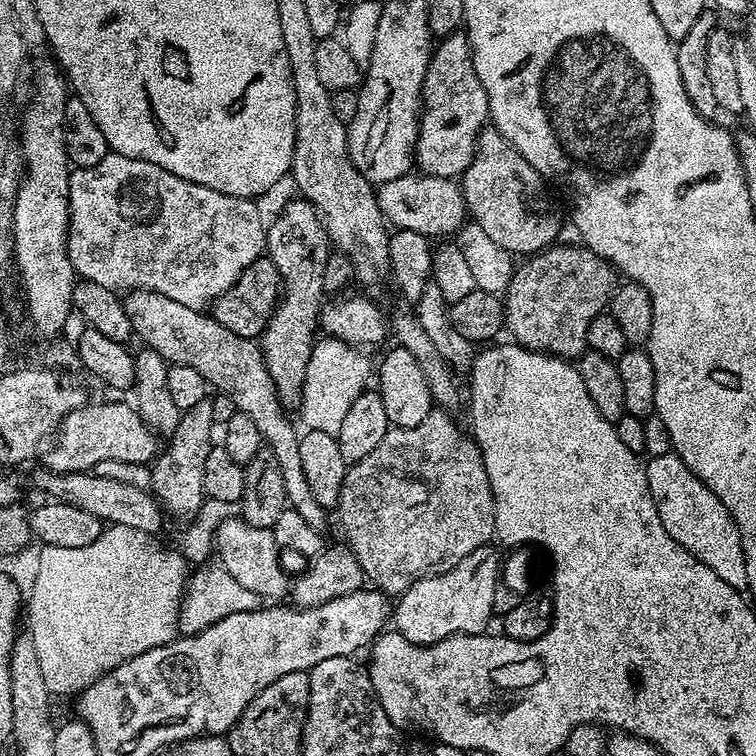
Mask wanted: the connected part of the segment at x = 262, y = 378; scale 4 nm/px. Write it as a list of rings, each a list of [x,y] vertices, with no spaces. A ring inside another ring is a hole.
[[[144,288],[129,291],[122,300],[124,312],[130,318],[133,333],[141,336],[147,347],[152,348],[169,365],[190,366],[198,370],[202,378],[219,395],[228,396],[234,402],[237,412],[254,418],[254,426],[262,438],[270,445],[278,470],[282,470],[282,482],[286,482],[286,494],[290,507],[306,522],[316,529],[323,529],[326,510],[314,498],[310,482],[306,482],[306,473],[302,470],[302,457],[298,451],[301,433],[284,413],[285,405],[276,394],[270,374],[264,365],[264,356],[255,339],[247,340],[234,330],[226,330],[210,314],[182,306],[157,292],[148,292]]]

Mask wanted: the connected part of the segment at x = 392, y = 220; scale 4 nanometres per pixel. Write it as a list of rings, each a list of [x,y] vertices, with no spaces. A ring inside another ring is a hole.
[[[409,174],[406,176],[403,176],[402,178],[396,178],[394,182],[386,182],[385,184],[379,185],[375,189],[376,198],[377,198],[377,204],[380,207],[381,214],[384,216],[385,221],[393,229],[406,229],[406,230],[412,230],[414,232],[417,232],[417,234],[424,235],[429,238],[435,238],[435,236],[444,236],[440,238],[448,238],[451,236],[448,236],[451,234],[459,233],[460,229],[465,227],[466,224],[466,209],[464,207],[464,193],[460,191],[459,183],[455,179],[447,180],[446,178],[438,178],[437,176],[425,176],[423,174]]]

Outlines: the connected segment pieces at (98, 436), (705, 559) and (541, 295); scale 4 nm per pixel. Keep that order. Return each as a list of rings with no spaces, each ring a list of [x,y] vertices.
[[[131,403],[128,404],[92,404],[74,409],[60,421],[55,433],[52,449],[44,456],[43,467],[49,472],[92,472],[98,462],[130,462],[131,464],[151,465],[158,455],[156,442],[158,436],[142,420]]]
[[[671,450],[647,461],[644,473],[654,506],[658,506],[658,518],[662,518],[662,526],[666,526],[666,534],[670,534],[670,538],[682,545],[695,560],[710,566],[726,586],[744,592],[748,587],[746,558],[738,526],[721,500]]]
[[[557,243],[525,259],[524,264],[512,273],[508,289],[502,293],[504,305],[504,328],[511,339],[521,348],[530,352],[547,352],[549,356],[558,356],[568,362],[584,355],[588,348],[586,330],[595,316],[605,311],[610,293],[617,287],[618,276],[615,271],[599,256],[586,247]]]

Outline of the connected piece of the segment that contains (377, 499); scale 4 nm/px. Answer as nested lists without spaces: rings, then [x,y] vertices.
[[[434,410],[430,414],[426,414],[426,418],[422,418],[422,422],[418,422],[418,426],[413,428],[389,427],[381,435],[380,440],[374,446],[374,450],[370,450],[370,454],[366,454],[366,458],[362,458],[356,464],[351,465],[348,473],[344,475],[338,513],[340,512],[340,524],[344,527],[344,536],[348,539],[346,541],[347,547],[358,558],[365,577],[371,583],[373,580],[376,583],[373,585],[385,594],[402,593],[411,584],[417,584],[418,581],[424,580],[428,576],[437,576],[450,571],[454,566],[458,566],[458,562],[462,562],[462,558],[466,558],[474,550],[485,547],[489,543],[488,539],[493,539],[496,530],[496,511],[492,509],[492,487],[488,481],[484,460],[480,457],[480,447],[471,438],[463,440],[456,433],[456,428],[452,425],[452,420],[447,414],[449,415],[444,410]]]

